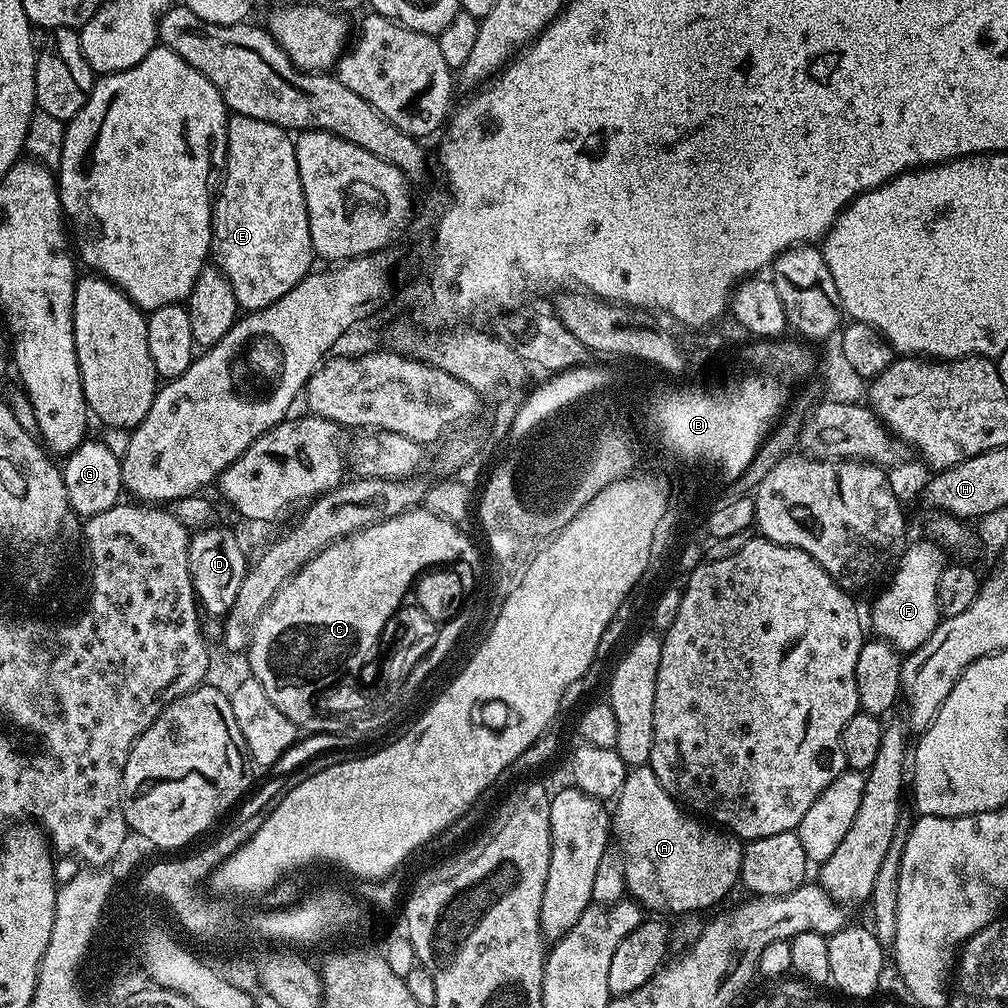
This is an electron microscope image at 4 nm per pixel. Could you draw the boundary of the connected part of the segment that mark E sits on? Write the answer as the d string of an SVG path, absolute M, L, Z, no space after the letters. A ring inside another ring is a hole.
M229 115L228 159L222 173L222 192L223 188L224 200L217 199L214 204L210 256L215 267L226 274L241 309L245 313L257 312L290 294L290 290L294 290L294 286L307 278L314 268L310 222L302 182L298 178L298 158L293 137L270 122Z

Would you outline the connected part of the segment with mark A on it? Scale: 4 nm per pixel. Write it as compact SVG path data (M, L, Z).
M652 768L631 769L626 782L619 785L615 800L610 828L615 839L617 836L621 840L627 895L641 908L652 914L700 912L714 907L732 887L737 887L744 844L685 811L658 782Z

